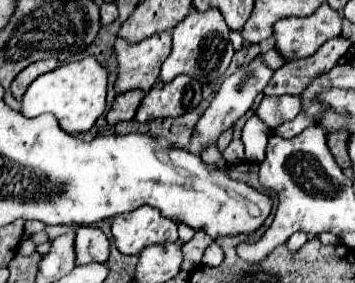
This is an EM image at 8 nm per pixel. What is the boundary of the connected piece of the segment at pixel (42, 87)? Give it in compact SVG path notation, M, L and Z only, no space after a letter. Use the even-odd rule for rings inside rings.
M87 56L79 62L67 62L31 82L23 96L21 112L29 118L51 112L65 132L69 134L87 132L107 108L105 104L107 78L109 78L107 68L95 56Z

